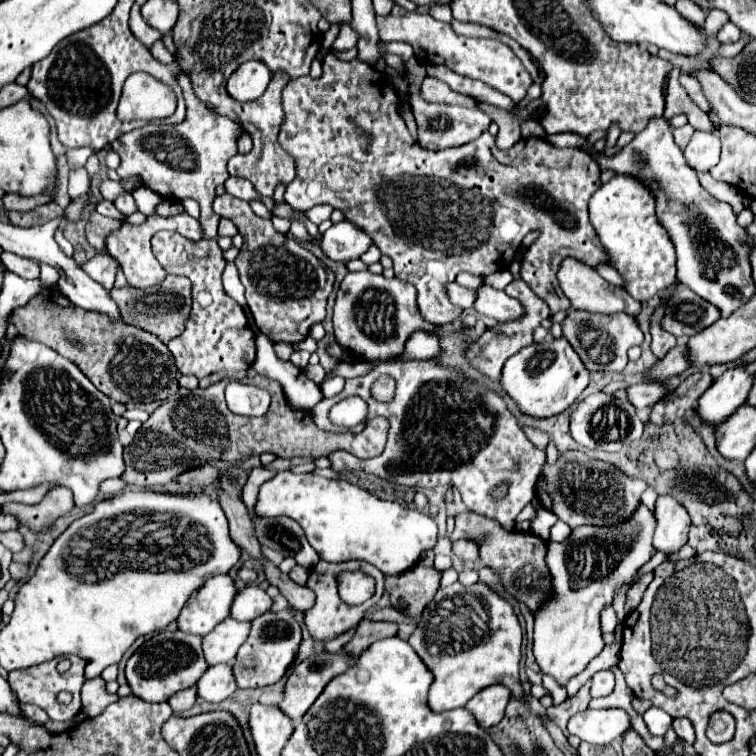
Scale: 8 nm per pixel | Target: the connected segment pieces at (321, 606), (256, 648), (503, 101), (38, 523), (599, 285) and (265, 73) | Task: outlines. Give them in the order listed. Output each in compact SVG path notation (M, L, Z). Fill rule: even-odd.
M349 560L349 562L341 562L341 564L319 562L315 568L311 568L311 576L309 576L309 582L307 582L307 586L317 594L317 602L315 602L315 606L305 614L305 624L307 624L309 632L311 632L311 636L313 636L315 640L329 640L329 638L335 638L335 636L347 632L349 628L357 626L357 624L363 620L365 612L367 612L373 604L377 604L379 598L383 596L383 592L385 592L383 584L385 584L385 576L383 576L379 570L375 570L375 566L371 566L369 562L363 562L363 560ZM341 570L351 570L351 572L361 570L361 572L371 574L371 576L377 580L375 596L369 598L367 602L359 604L359 606L345 604L345 602L339 598L339 594L337 594L337 574L339 574Z
M293 610L265 612L263 616L255 618L251 624L253 624L251 634L247 642L239 648L233 666L239 688L263 688L279 682L285 676L287 668L293 664L301 644L301 626L297 624Z
M429 64L427 66L427 76L435 76L435 78L443 80L445 84L449 84L455 92L471 96L471 98L479 98L483 102L489 102L489 104L497 106L497 108L505 108L505 110L513 110L515 108L511 98L507 98L505 94L497 92L495 88L491 88L491 86L483 84L483 82L459 76L453 70L449 70L447 66L433 66L433 64Z
M65 486L53 488L39 504L27 506L27 504L5 504L3 512L15 514L19 522L29 526L35 532L45 530L51 522L55 522L59 516L67 514L73 508L73 494Z
M565 258L561 268L559 268L559 284L565 292L565 296L571 300L571 308L575 310L587 310L591 314L617 314L617 312L625 312L629 316L639 316L641 312L641 304L627 294L627 290L617 288L607 284L595 270L591 270L589 266L581 264L575 258Z
M261 60L243 62L227 80L227 90L231 98L239 102L255 100L263 94L271 80L271 70Z

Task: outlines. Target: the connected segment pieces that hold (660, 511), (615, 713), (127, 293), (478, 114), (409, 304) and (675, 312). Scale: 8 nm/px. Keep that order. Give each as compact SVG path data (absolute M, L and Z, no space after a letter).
M663 494L655 502L655 516L657 516L657 528L655 528L655 548L663 550L667 554L679 552L687 544L687 532L689 532L689 514L685 506L669 496Z
M621 708L585 710L569 720L569 734L595 746L605 746L615 738L621 738L629 728L629 714Z
M167 276L161 284L151 288L113 288L111 298L119 306L119 316L125 324L139 326L159 336L163 344L169 344L171 338L177 338L185 330L185 322L191 312L191 282L185 276Z
M411 58L404 62L404 72L409 82L409 104L411 112L417 122L417 142L419 146L427 150L443 150L443 148L453 148L453 146L463 146L475 138L479 138L491 124L491 118L481 112L481 110L471 110L463 106L447 106L447 104L431 104L425 102L419 94L422 82L426 77L426 64L417 58Z
M369 270L365 272L349 272L337 292L335 306L333 306L333 332L335 332L335 342L349 352L353 352L357 358L363 362L385 362L391 360L405 350L405 342L415 334L415 332L429 332L437 334L437 326L431 322L425 322L417 308L417 290L413 284L403 284L397 278L383 278L381 274L371 274Z
M679 286L665 304L661 326L673 336L693 336L719 318L719 310L715 310L715 306L699 298L693 290Z

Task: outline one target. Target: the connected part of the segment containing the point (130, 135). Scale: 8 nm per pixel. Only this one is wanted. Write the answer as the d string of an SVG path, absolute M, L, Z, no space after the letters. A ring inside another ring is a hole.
M179 74L179 86L183 88L187 116L181 124L175 126L157 126L147 124L143 128L135 128L119 136L111 146L121 156L121 164L117 174L121 178L137 176L143 186L153 190L159 196L173 198L193 198L201 204L201 228L203 240L217 238L219 216L211 210L211 202L215 198L215 188L223 184L227 174L227 160L237 154L237 136L243 132L241 126L225 116L209 110L193 92L191 80L187 74Z

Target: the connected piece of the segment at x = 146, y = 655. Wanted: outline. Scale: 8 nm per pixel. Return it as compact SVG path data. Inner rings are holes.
M161 630L155 632L129 660L125 668L125 676L133 694L145 702L165 702L175 692L191 688L207 670L207 662L203 658L201 636L185 634L181 630Z

